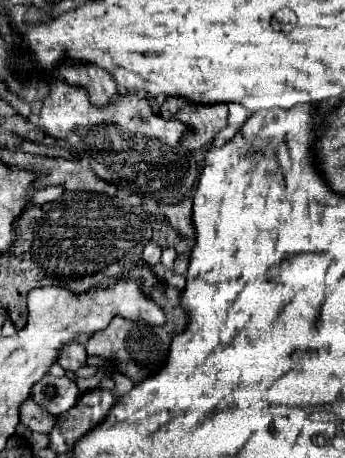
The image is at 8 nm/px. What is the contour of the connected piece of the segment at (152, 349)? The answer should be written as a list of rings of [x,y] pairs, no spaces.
[[[134,266],[134,270],[130,272],[130,278],[140,278],[142,288],[150,294],[150,298],[154,298],[162,310],[166,310],[166,324],[160,328],[148,326],[144,322],[132,322],[132,320],[124,320],[124,318],[114,318],[110,322],[110,326],[102,332],[96,332],[94,336],[88,338],[86,342],[86,352],[88,356],[100,356],[104,360],[110,360],[116,364],[116,368],[128,376],[134,384],[146,380],[148,376],[154,376],[154,372],[158,372],[166,358],[168,358],[168,350],[170,350],[170,342],[176,334],[184,332],[188,326],[188,312],[184,312],[180,308],[180,290],[172,290],[168,288],[164,282],[160,282],[152,270],[148,266]]]

